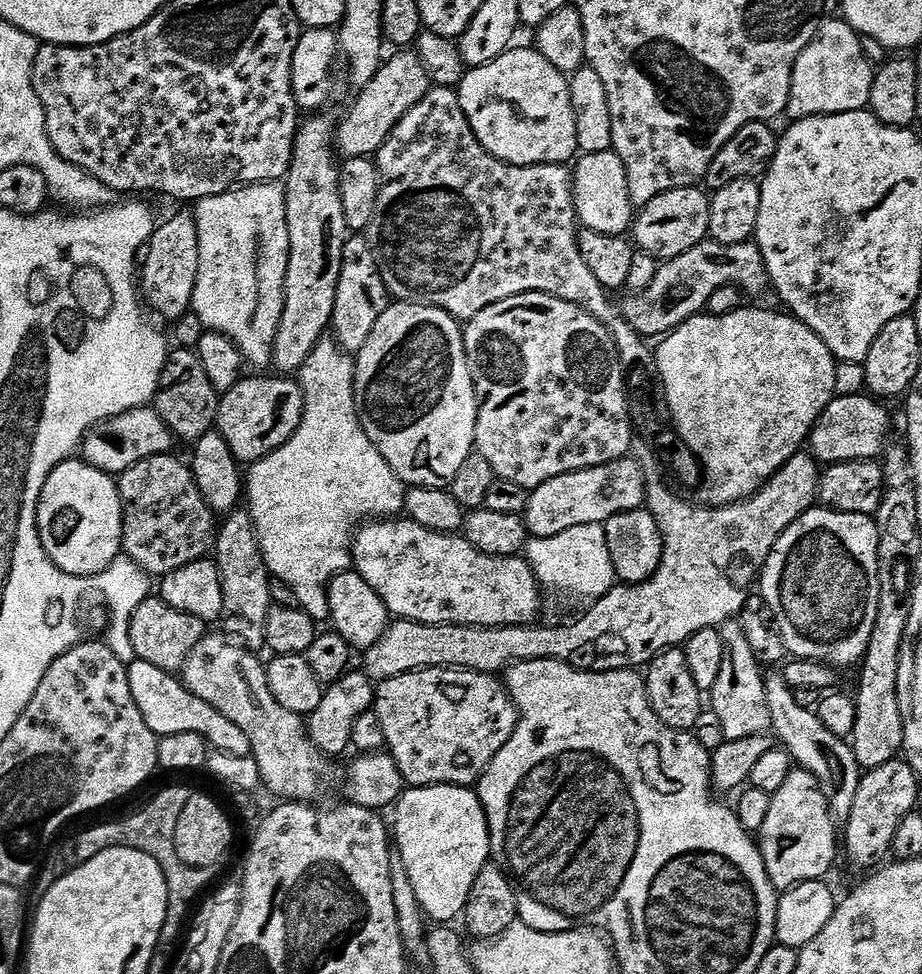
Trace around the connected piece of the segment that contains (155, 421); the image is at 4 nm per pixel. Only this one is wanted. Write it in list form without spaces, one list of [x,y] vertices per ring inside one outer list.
[[[145,406],[103,420],[89,430],[82,441],[82,459],[98,470],[119,474],[133,468],[139,460],[171,453],[172,444],[174,445],[173,434],[157,415],[155,407]]]

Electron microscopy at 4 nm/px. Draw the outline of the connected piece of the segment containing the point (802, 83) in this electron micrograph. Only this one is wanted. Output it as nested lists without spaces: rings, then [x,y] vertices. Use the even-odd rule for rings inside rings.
[[[827,20],[817,27],[816,35],[808,43],[806,50],[798,54],[792,68],[792,96],[786,109],[789,117],[833,116],[863,112],[869,107],[873,61],[866,55],[861,37],[849,26],[847,20]]]

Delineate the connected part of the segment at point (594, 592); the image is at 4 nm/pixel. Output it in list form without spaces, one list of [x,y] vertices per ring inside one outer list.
[[[603,524],[571,526],[553,537],[529,539],[526,544],[526,559],[541,589],[549,588],[564,596],[577,596],[580,600],[595,602],[618,584]]]

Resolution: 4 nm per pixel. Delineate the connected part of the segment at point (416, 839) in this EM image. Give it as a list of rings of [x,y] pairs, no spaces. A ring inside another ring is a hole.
[[[459,784],[409,787],[401,792],[394,811],[394,848],[405,863],[420,911],[429,921],[452,920],[455,916],[457,919],[464,911],[474,878],[478,878],[492,855],[479,797],[471,787]],[[412,804],[420,804],[420,808],[412,808]]]

